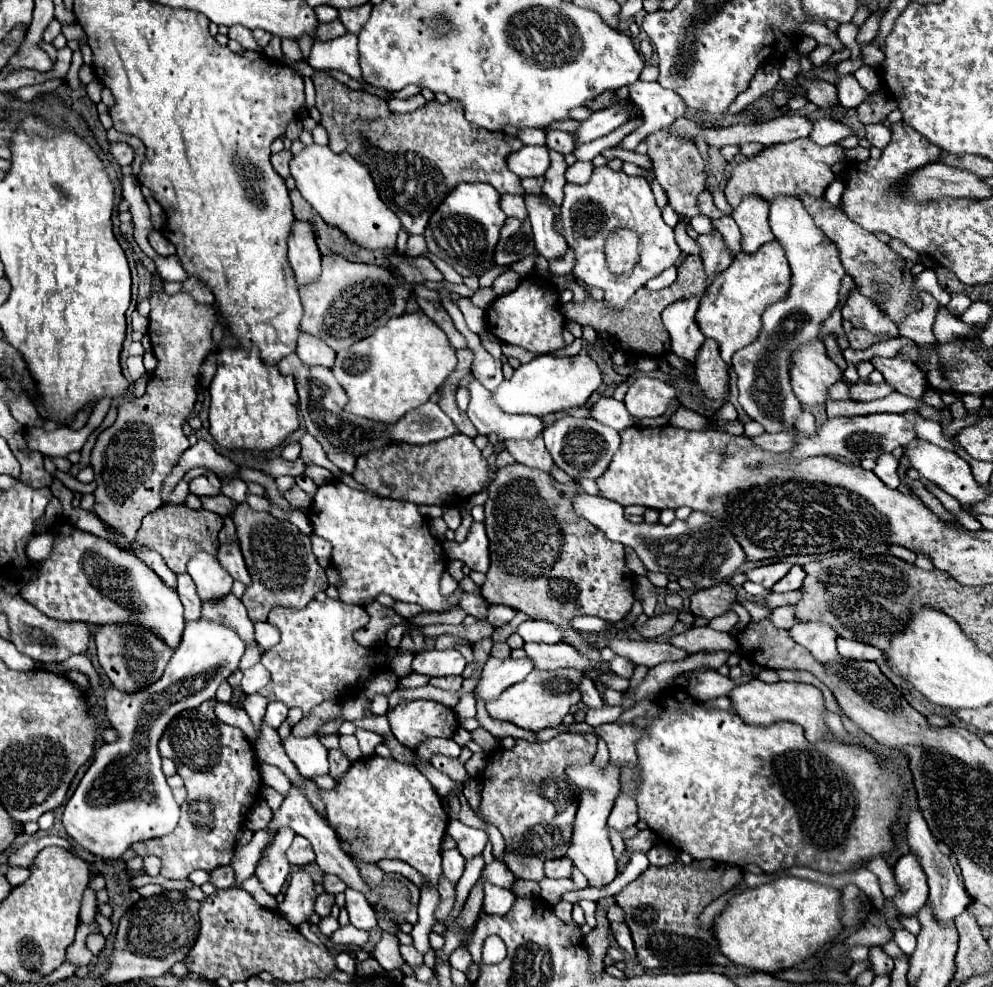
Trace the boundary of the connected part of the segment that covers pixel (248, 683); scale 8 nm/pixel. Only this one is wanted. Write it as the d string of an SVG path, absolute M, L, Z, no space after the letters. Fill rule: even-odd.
M255 664L243 672L243 692L255 694L269 682L269 672L263 664Z

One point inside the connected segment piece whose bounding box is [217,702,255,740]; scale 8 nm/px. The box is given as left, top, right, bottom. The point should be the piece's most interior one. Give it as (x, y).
(238, 717)

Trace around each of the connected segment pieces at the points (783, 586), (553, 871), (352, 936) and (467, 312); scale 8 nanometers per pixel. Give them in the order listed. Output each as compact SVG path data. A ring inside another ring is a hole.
M793 566L791 572L787 572L787 576L783 580L779 580L771 590L773 592L791 592L791 590L799 590L801 582L805 578L805 572L801 566Z
M567 856L545 862L545 874L547 874L547 878L571 878L573 868L575 866L571 864L571 858L567 858Z
M347 924L347 926L341 926L339 930L335 930L335 934L331 936L331 940L335 944L347 944L347 946L365 946L367 940L369 940L369 934L363 932L363 930L357 930L355 926Z
M462 297L456 301L463 312L468 328L475 334L484 330L486 313L483 309L472 304L470 298Z

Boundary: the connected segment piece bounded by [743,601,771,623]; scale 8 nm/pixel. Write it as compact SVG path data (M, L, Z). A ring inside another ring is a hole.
M746 601L743 606L745 609L747 609L752 623L757 623L760 620L769 617L771 610L767 608L766 606L761 606L757 603L754 603L752 601Z

